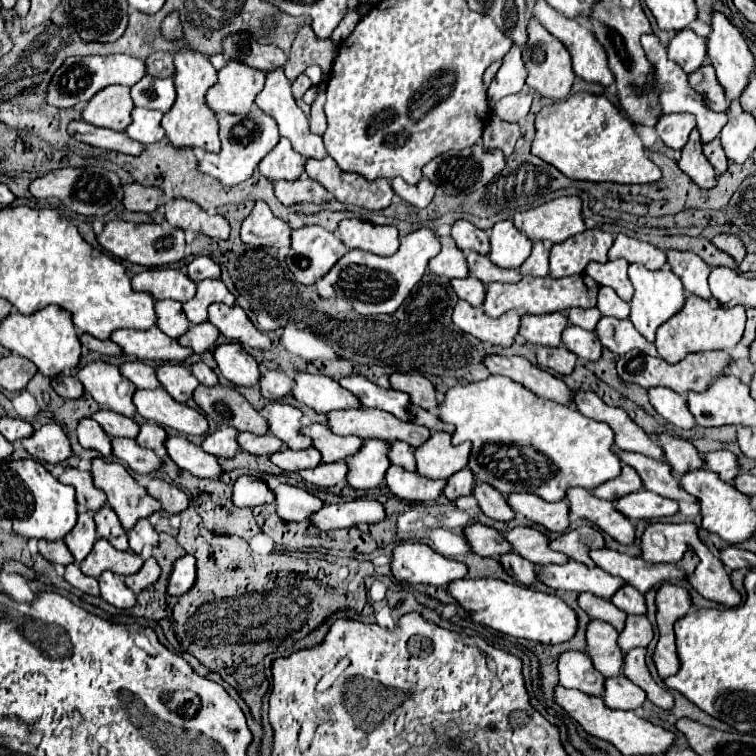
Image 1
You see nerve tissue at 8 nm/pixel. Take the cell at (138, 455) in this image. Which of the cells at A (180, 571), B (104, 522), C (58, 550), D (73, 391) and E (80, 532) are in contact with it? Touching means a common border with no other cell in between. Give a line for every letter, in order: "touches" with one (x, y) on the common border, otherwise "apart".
A: apart
B: apart
C: apart
D: apart
E: apart

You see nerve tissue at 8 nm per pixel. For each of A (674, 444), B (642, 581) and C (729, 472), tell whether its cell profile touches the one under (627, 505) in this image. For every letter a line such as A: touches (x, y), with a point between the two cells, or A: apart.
A: apart
B: apart
C: apart

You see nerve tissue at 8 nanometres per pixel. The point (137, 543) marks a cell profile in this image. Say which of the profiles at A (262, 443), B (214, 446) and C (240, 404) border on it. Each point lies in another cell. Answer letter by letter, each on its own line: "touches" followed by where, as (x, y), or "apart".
A: apart
B: apart
C: apart

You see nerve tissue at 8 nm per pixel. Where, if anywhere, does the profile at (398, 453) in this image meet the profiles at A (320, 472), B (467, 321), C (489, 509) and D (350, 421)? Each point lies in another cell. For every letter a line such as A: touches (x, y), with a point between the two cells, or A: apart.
A: apart
B: apart
C: apart
D: touches (404, 442)

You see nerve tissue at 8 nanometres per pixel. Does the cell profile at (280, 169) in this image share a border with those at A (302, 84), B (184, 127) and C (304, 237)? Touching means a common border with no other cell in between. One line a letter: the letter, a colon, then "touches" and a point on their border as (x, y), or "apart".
A: apart
B: apart
C: apart

